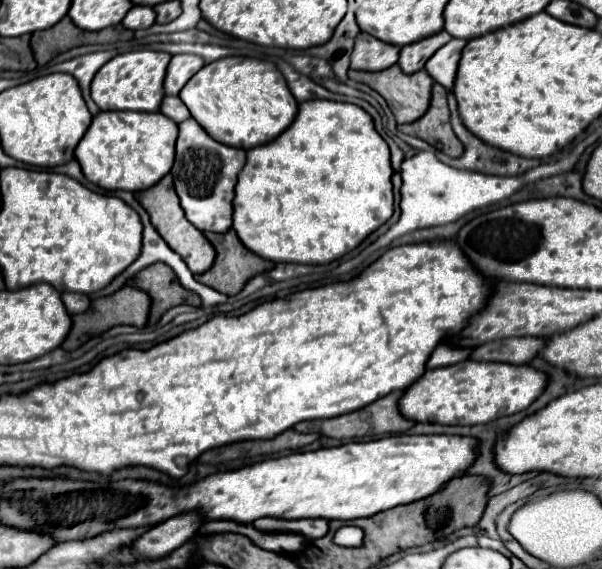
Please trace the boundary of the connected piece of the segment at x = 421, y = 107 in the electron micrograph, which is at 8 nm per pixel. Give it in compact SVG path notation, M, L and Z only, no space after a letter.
M395 64L393 68L389 68L385 72L357 72L357 70L349 70L349 78L355 80L355 82L363 82L369 88L373 88L375 92L379 92L387 100L391 112L395 114L397 124L411 124L411 122L419 120L427 112L427 108L431 104L433 78L425 70L415 72L413 76L409 76L409 74L401 72L401 68Z

